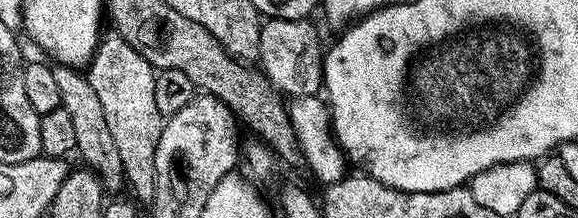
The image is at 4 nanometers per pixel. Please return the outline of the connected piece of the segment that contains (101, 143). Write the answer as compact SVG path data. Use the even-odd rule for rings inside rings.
M56 67L55 77L57 90L61 90L61 107L69 110L70 117L73 118L75 147L78 155L83 155L82 163L103 181L104 189L111 190L119 187L122 189L125 175L121 150L117 150L117 142L109 132L109 122L105 120L105 110L101 108L101 98L97 96L97 90L93 90L93 86L82 71L73 68Z

